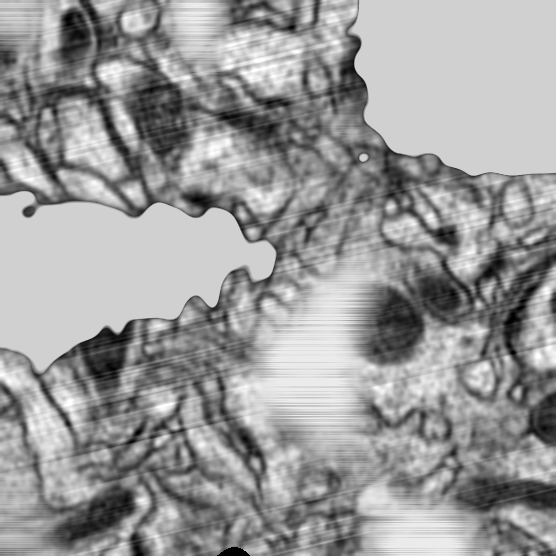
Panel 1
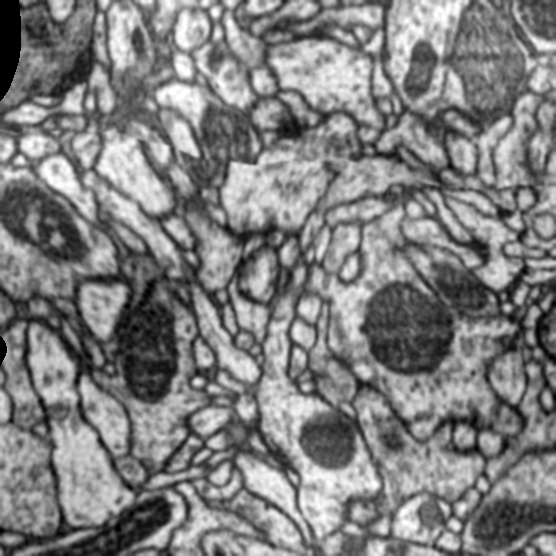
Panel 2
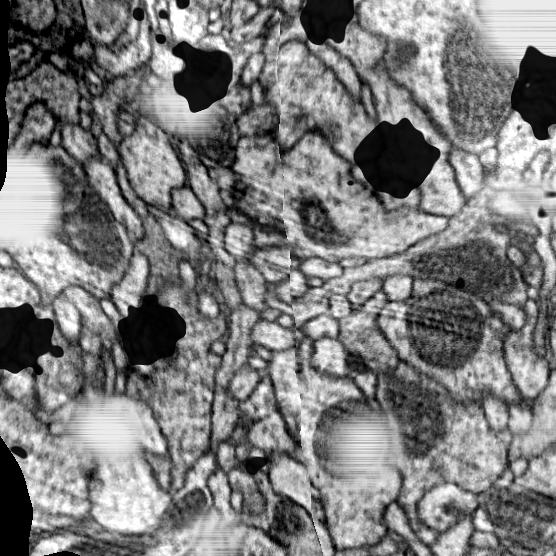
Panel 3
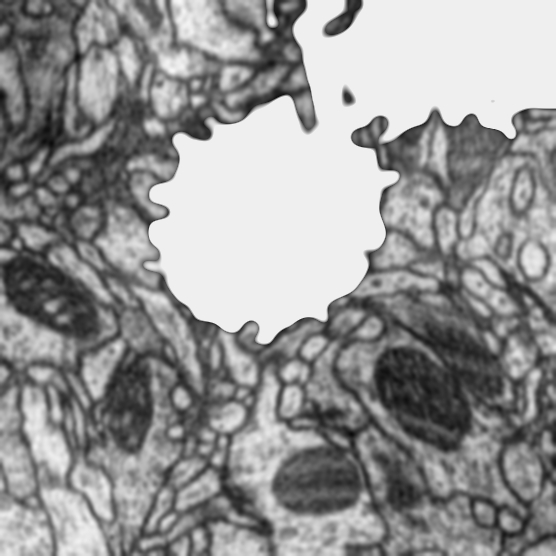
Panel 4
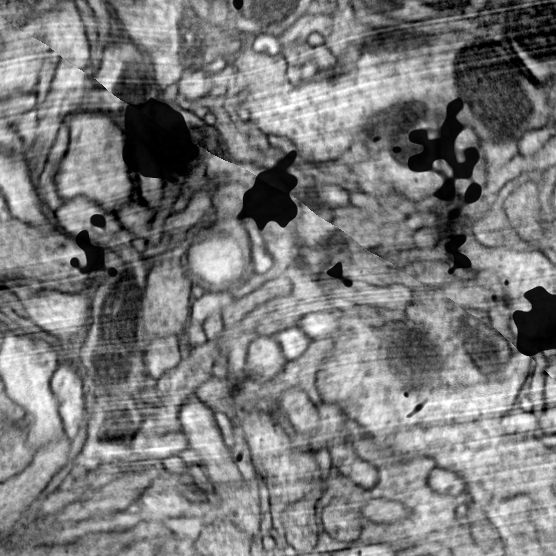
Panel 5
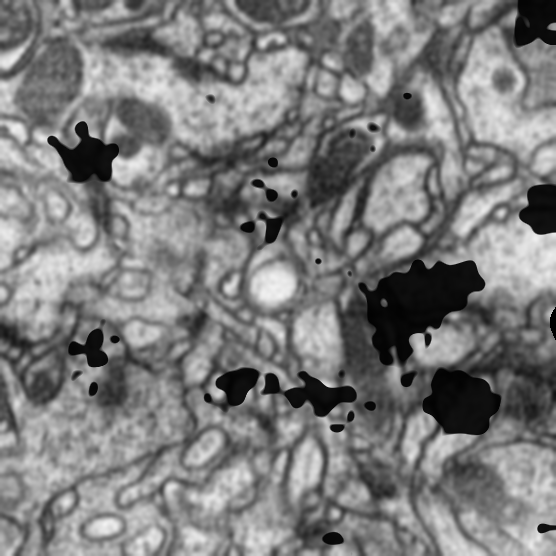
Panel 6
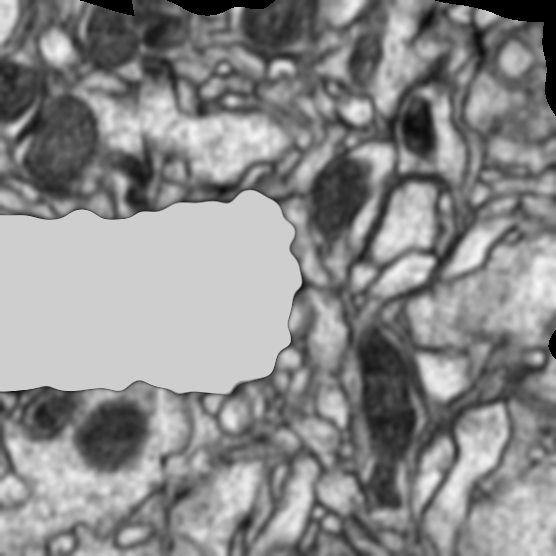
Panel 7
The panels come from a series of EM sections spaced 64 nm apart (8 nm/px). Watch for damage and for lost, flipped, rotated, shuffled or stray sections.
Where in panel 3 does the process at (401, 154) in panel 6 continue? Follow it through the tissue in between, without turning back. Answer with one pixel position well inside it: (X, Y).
(152, 167)

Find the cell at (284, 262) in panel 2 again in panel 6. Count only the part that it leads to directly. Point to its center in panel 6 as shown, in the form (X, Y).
(232, 287)

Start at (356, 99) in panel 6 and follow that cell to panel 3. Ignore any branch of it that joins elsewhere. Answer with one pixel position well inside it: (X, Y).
(185, 24)

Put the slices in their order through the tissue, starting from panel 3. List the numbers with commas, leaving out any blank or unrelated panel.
3, 4, 2, 1, 7, 5, 6

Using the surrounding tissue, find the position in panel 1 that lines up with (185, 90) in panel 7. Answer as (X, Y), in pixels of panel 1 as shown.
(307, 4)

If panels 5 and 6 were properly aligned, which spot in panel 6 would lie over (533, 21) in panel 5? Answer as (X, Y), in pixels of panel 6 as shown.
(11, 17)

